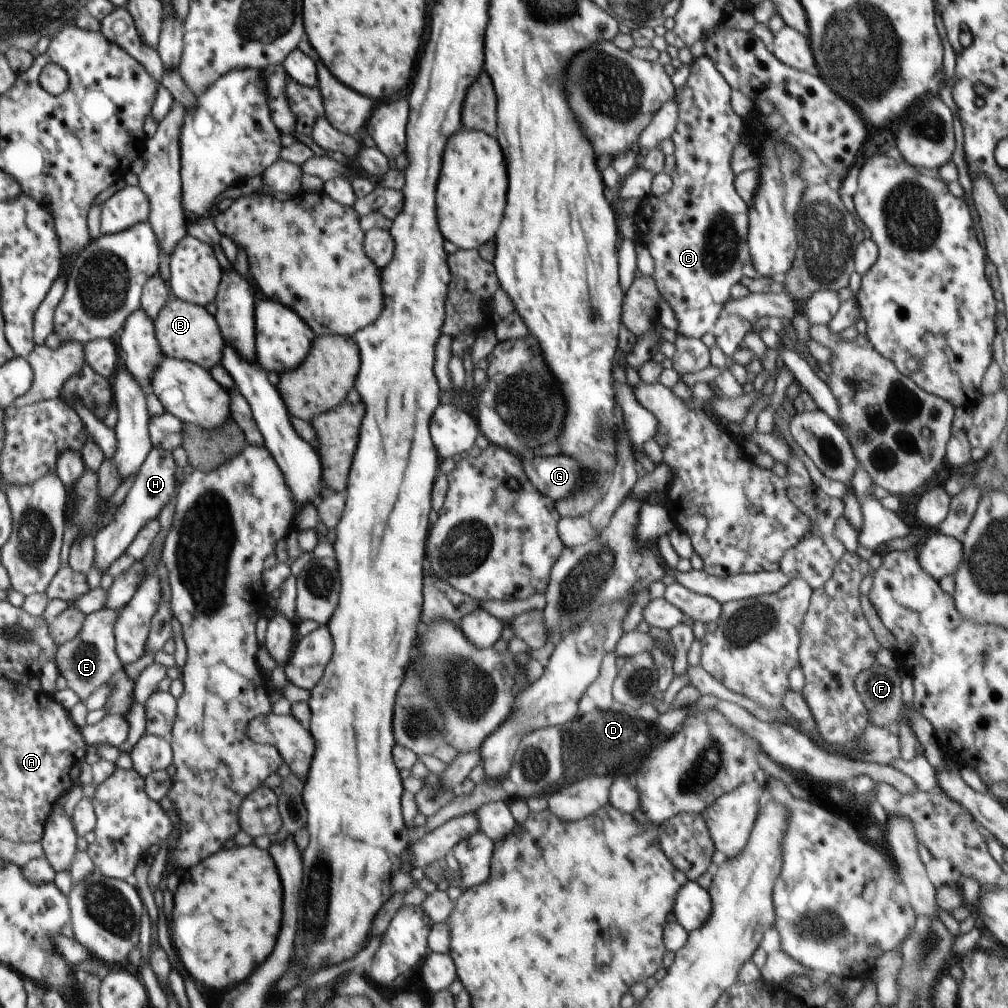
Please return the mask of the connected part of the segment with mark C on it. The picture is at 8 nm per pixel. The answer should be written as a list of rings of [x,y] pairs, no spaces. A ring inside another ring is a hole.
[[[705,54],[695,58],[690,64],[691,73],[687,78],[686,84],[675,90],[675,95],[672,99],[678,107],[678,120],[672,133],[671,139],[674,142],[675,151],[673,155],[676,159],[675,170],[672,172],[671,177],[673,180],[672,188],[669,192],[660,197],[654,197],[652,195],[647,196],[641,201],[636,214],[633,216],[635,220],[636,234],[640,238],[642,244],[649,250],[654,261],[654,274],[652,275],[658,287],[661,298],[665,298],[669,305],[674,309],[675,317],[678,319],[678,331],[677,333],[683,334],[685,337],[692,337],[701,339],[704,334],[711,332],[715,322],[722,315],[725,303],[731,298],[731,288],[741,282],[742,268],[744,264],[751,262],[751,256],[748,246],[748,233],[749,233],[749,206],[740,198],[740,195],[736,192],[734,186],[734,173],[730,167],[730,160],[732,160],[732,152],[734,148],[741,142],[741,133],[746,132],[745,127],[747,123],[745,118],[739,116],[730,105],[730,90],[731,86],[726,82],[726,79],[718,72],[716,65],[711,58],[708,58]]]

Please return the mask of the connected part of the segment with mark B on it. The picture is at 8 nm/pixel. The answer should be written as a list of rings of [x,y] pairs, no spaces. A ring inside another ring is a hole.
[[[172,295],[153,323],[156,338],[164,356],[179,361],[188,361],[203,366],[209,371],[221,365],[225,340],[215,316],[206,307],[184,302]]]

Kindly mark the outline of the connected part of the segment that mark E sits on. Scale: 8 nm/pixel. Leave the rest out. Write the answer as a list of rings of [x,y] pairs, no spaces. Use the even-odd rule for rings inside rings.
[[[103,609],[87,612],[80,632],[68,642],[59,645],[55,665],[59,674],[67,680],[67,688],[71,688],[79,696],[82,703],[102,685],[106,685],[115,672],[123,669],[115,649],[115,626],[119,611]]]

